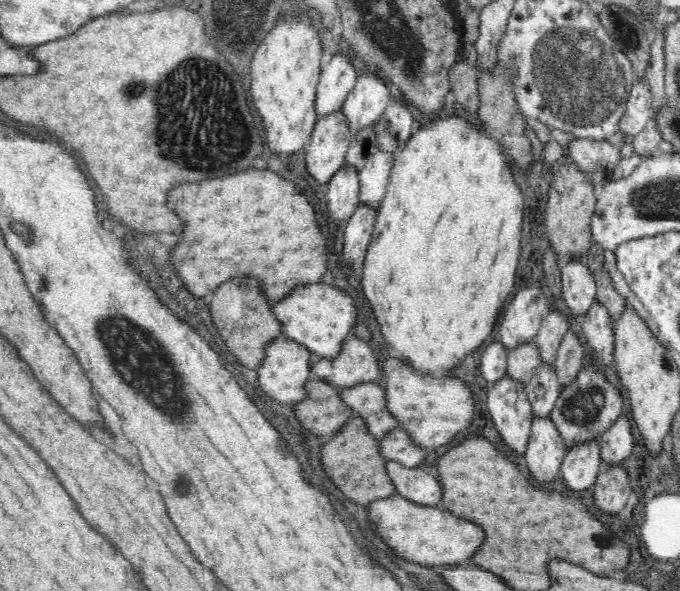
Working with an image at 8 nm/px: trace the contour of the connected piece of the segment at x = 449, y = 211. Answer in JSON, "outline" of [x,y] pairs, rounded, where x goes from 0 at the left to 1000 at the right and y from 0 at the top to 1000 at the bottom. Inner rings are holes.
{"outline":[[[662,195],[612,213],[594,252],[581,261],[578,269],[568,332],[551,364],[549,394],[538,421],[532,453],[532,494],[541,504],[562,572],[569,579],[569,589],[576,585],[585,599],[591,599],[591,606],[600,609],[597,616],[609,624],[609,631],[656,638],[671,616],[676,616],[685,602],[697,602],[703,589],[707,592],[718,580],[719,569],[729,552],[729,531],[737,528],[744,504],[756,491],[759,448],[765,433],[769,332],[757,310],[747,269],[737,257],[735,244],[726,239],[726,232],[704,220],[703,210],[697,212],[682,198]]]}

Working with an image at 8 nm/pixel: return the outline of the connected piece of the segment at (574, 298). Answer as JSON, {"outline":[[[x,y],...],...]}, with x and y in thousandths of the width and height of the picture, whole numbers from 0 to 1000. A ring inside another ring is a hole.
{"outline":[[[859,437],[838,442],[825,453],[826,508],[838,531],[859,536],[876,506],[876,479]]]}

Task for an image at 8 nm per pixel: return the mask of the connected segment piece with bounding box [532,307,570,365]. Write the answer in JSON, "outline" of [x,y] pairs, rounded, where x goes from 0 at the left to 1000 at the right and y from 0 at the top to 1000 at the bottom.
{"outline":[[[809,519],[807,528],[800,536],[794,558],[782,579],[791,591],[794,613],[815,618],[824,580],[838,558],[837,547],[829,530],[824,530],[813,519]]]}

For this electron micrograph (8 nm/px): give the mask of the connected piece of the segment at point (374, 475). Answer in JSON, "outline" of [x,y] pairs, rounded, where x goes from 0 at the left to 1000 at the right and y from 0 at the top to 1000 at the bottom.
{"outline":[[[516,704],[491,734],[476,743],[476,755],[471,761],[471,782],[482,809],[509,843],[529,856],[582,834],[579,822],[574,819],[574,809],[568,807],[568,778],[562,777],[562,770],[551,758],[553,745],[553,739],[538,733],[529,706]]]}

